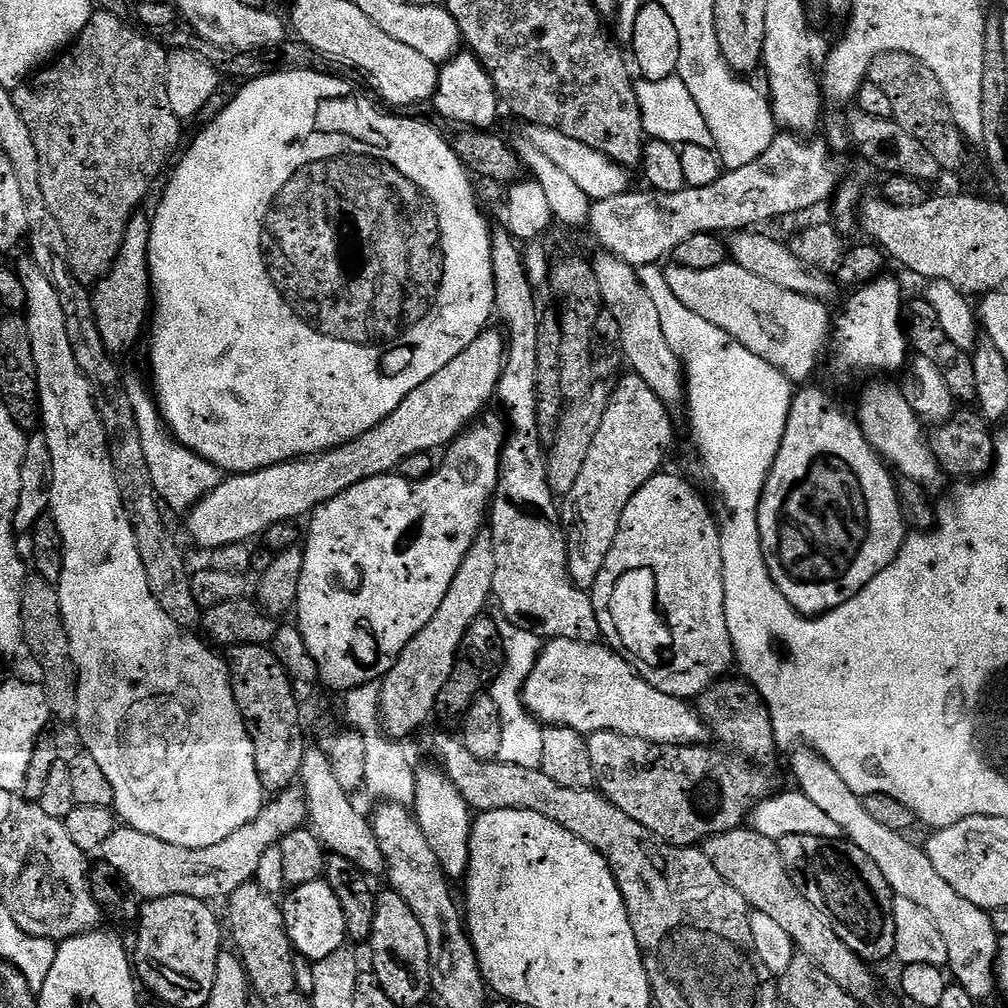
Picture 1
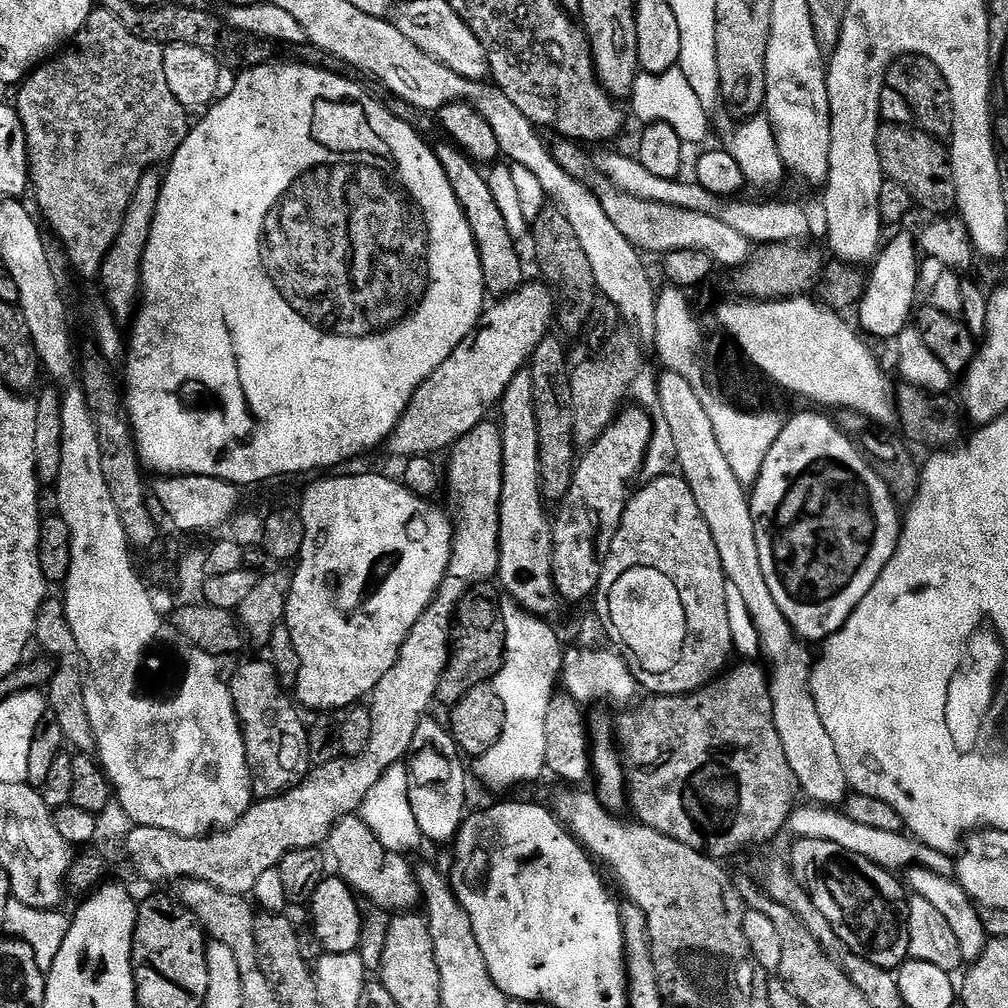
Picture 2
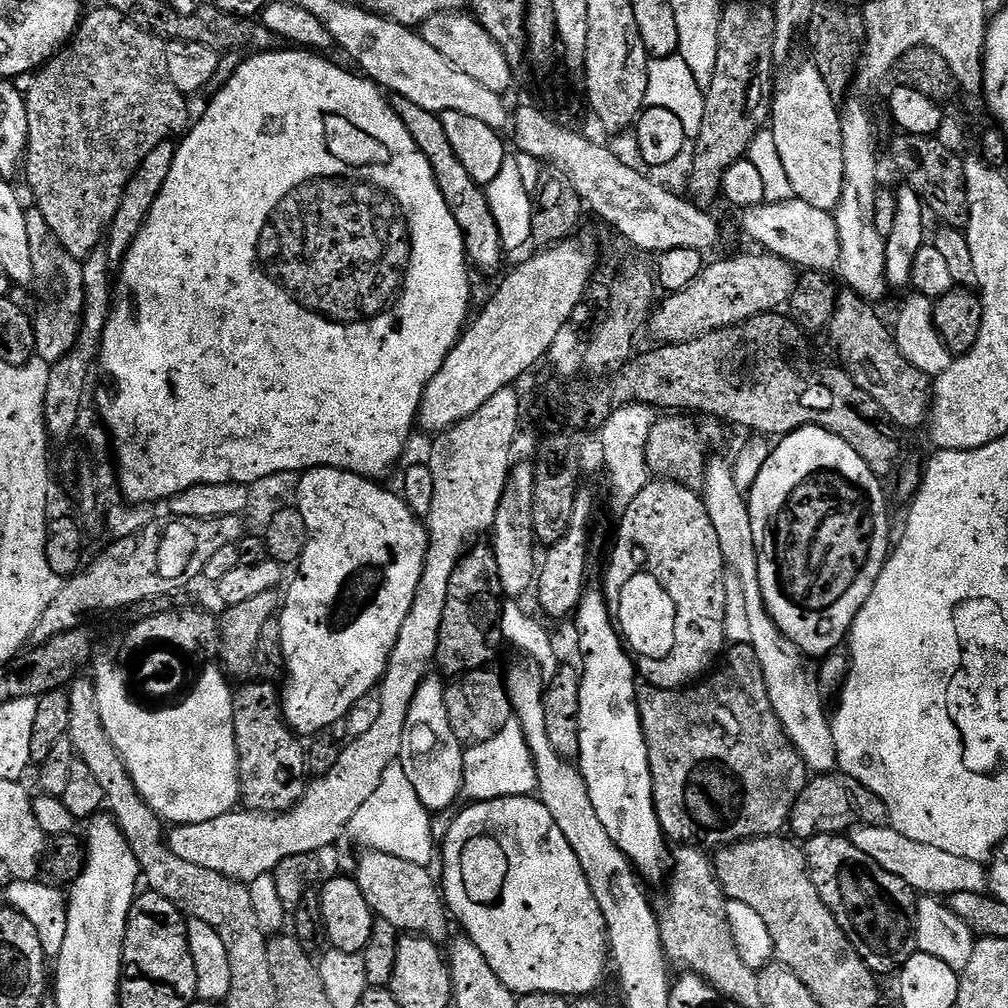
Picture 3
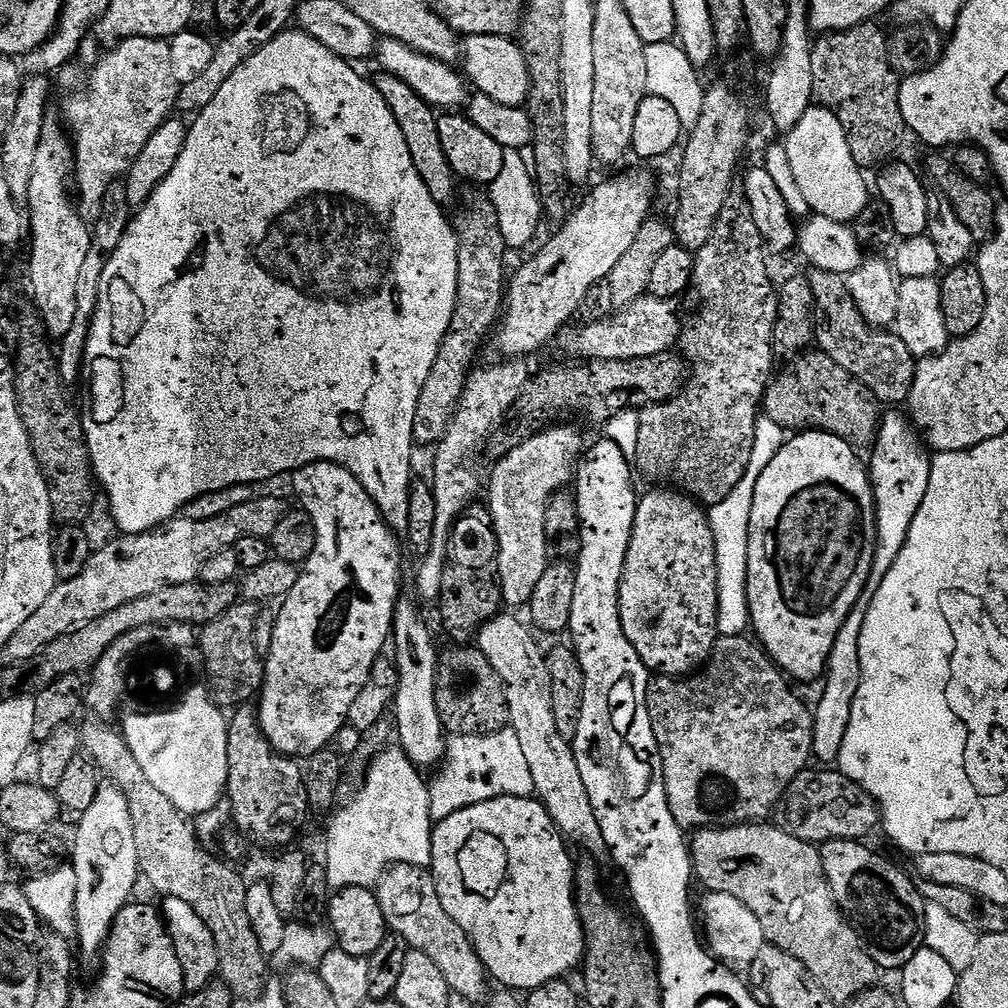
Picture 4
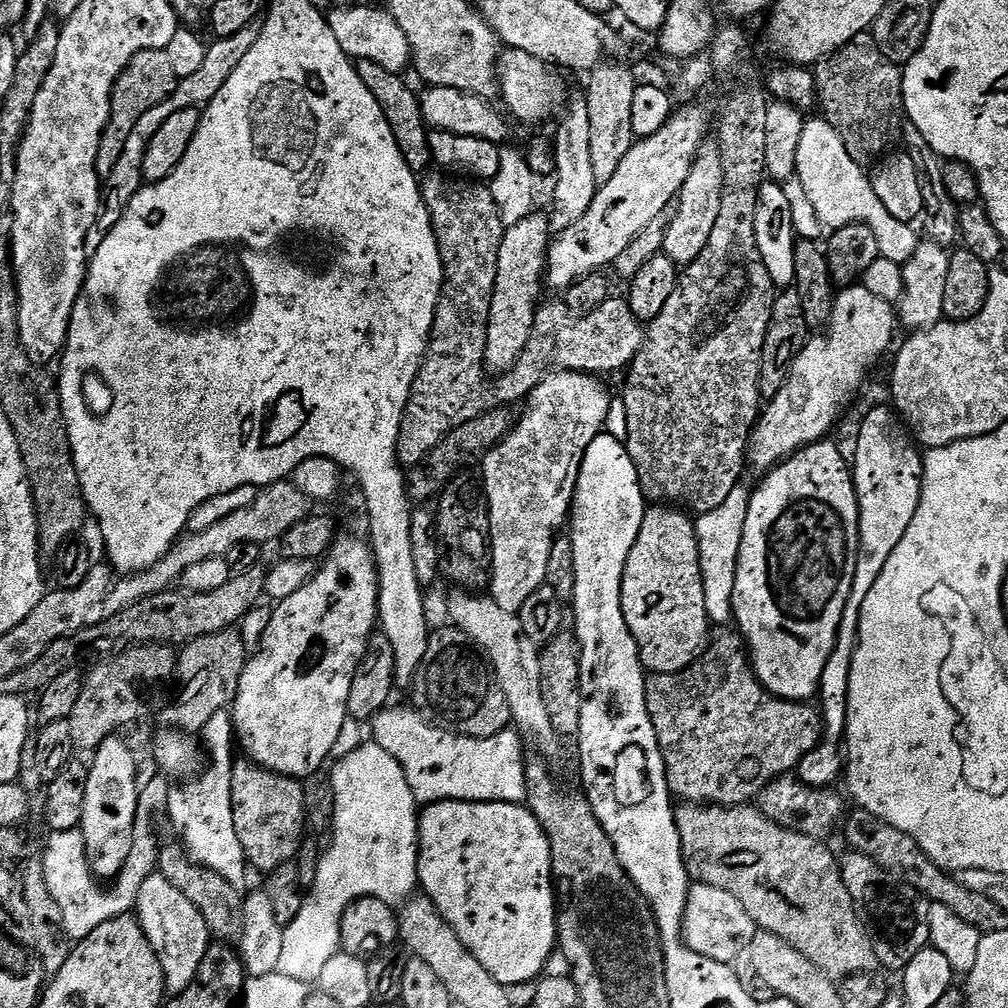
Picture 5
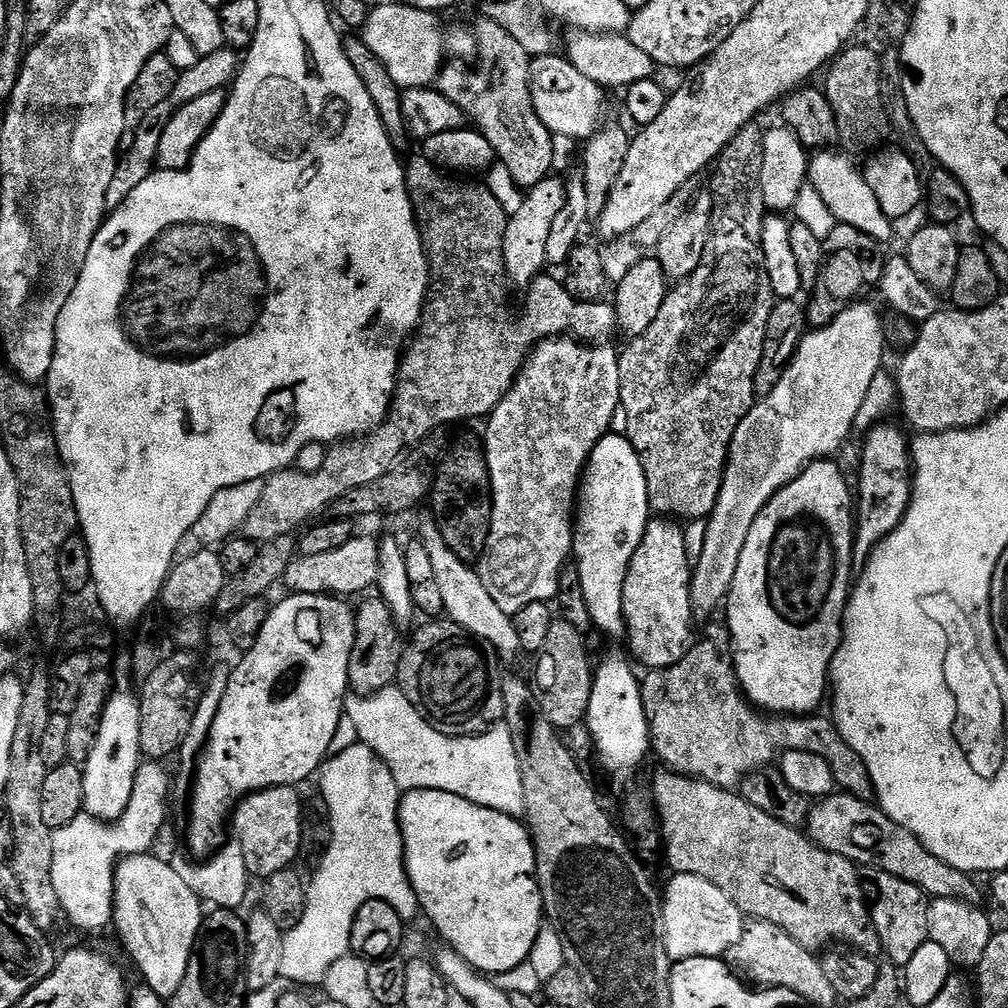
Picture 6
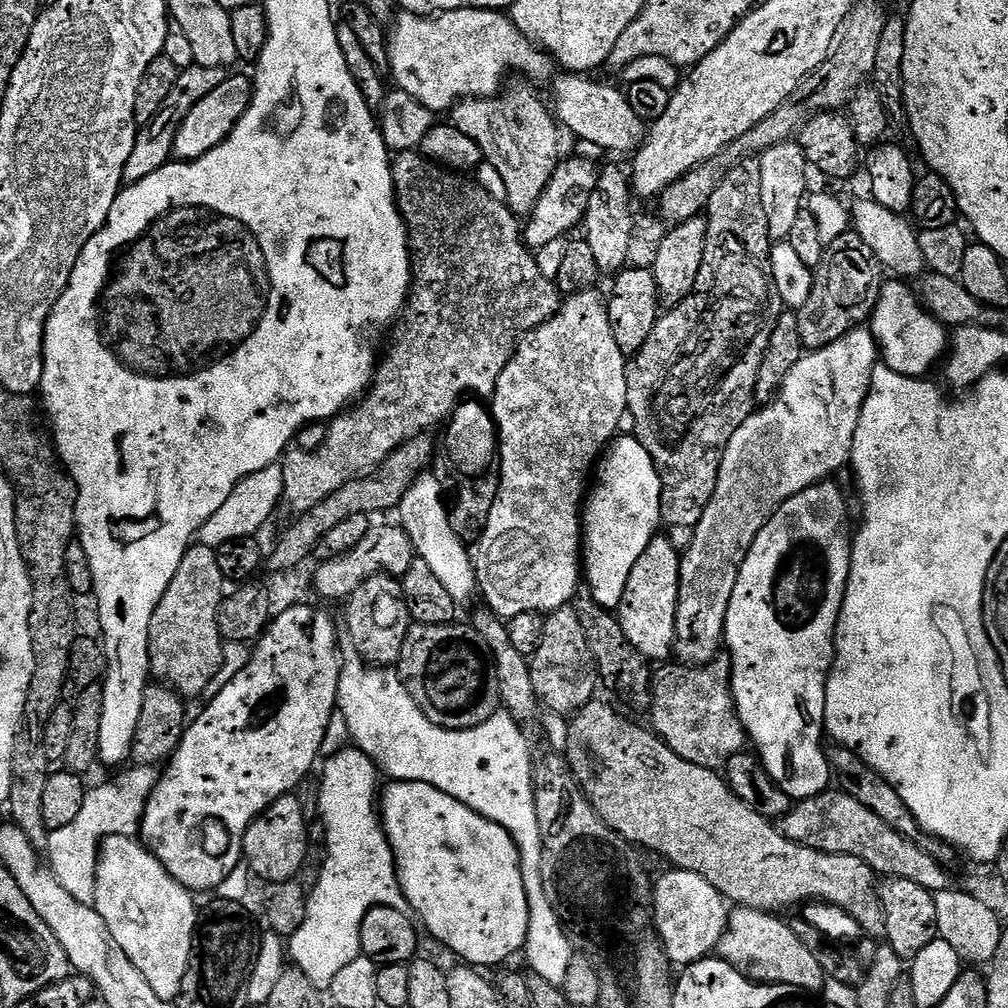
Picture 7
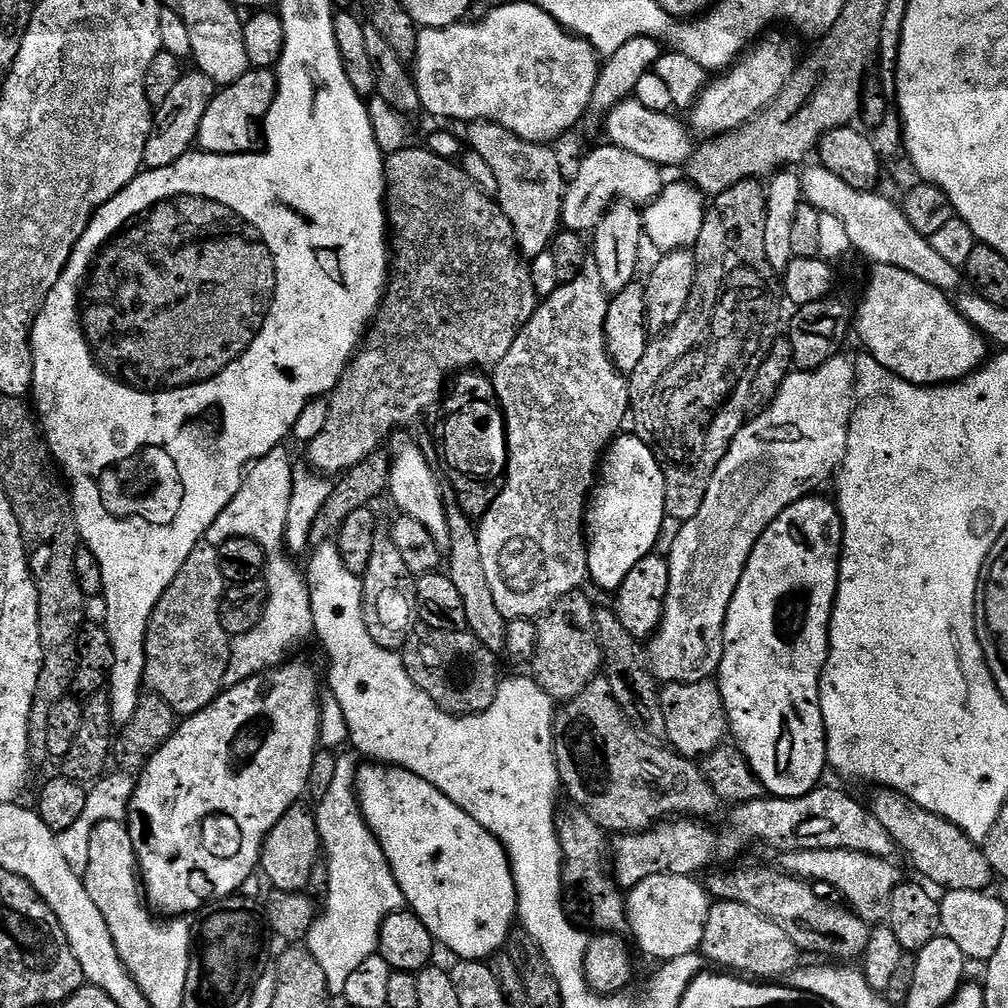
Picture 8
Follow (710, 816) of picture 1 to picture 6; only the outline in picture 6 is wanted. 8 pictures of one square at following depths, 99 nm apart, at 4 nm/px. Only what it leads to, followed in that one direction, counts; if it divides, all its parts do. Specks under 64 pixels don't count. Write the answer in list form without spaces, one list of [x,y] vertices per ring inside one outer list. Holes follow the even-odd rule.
[[[727,623],[712,624],[708,628],[708,633],[705,634],[704,640],[697,639],[684,657],[680,659],[674,666],[669,668],[658,668],[647,673],[648,677],[643,677],[640,685],[640,693],[642,694],[642,702],[644,703],[644,713],[648,719],[648,734],[652,738],[651,751],[660,755],[660,760],[665,769],[673,772],[681,772],[683,776],[692,776],[696,780],[705,780],[719,788],[727,788],[729,790],[739,789],[740,784],[751,772],[759,768],[767,768],[777,758],[784,755],[786,752],[809,752],[815,756],[821,756],[824,761],[830,766],[830,770],[834,774],[837,785],[847,795],[856,796],[859,800],[868,800],[873,795],[872,780],[868,776],[866,770],[866,762],[862,762],[862,758],[855,752],[851,746],[842,738],[842,734],[836,728],[836,721],[829,718],[827,715],[809,714],[806,716],[786,716],[783,714],[765,714],[763,711],[757,710],[752,701],[744,695],[740,687],[740,679],[736,673],[736,663],[732,657],[732,635],[728,629]]]

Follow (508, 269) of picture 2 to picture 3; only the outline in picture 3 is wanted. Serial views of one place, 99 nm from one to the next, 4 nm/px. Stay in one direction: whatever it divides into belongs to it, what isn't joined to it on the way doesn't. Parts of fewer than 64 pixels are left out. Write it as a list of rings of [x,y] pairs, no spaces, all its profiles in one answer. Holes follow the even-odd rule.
[[[393,95],[390,107],[403,124],[410,125],[408,133],[414,138],[414,146],[422,150],[426,162],[430,162],[430,170],[434,170],[434,178],[438,182],[438,190],[442,190],[442,198],[446,198],[446,206],[450,206],[450,214],[454,214],[454,222],[458,222],[458,230],[462,230],[464,249],[471,267],[478,268],[486,275],[492,276],[506,259],[506,253],[498,236],[498,226],[494,222],[494,214],[490,210],[487,191],[474,183],[470,174],[458,162],[458,154],[450,147],[446,138],[446,130],[442,130],[442,122],[437,113],[426,110],[417,104],[412,105],[406,98]]]

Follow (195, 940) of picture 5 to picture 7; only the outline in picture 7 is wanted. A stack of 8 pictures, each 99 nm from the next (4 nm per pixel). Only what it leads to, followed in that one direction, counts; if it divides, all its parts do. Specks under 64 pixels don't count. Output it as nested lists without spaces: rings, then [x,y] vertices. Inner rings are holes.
[[[108,836],[101,842],[94,907],[114,934],[114,942],[126,950],[126,958],[142,970],[150,990],[163,1000],[175,1001],[182,990],[182,978],[186,978],[198,923],[198,907],[192,900],[193,893],[183,888],[139,839]]]

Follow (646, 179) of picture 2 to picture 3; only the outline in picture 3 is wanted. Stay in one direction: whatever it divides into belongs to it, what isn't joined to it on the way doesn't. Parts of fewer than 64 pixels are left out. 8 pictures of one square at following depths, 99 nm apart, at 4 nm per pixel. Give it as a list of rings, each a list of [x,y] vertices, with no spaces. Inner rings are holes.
[[[793,198],[782,203],[765,202],[758,207],[745,209],[741,216],[742,228],[750,239],[758,243],[755,245],[790,261],[797,268],[830,272],[839,265],[841,243],[838,242],[836,219],[831,213]]]

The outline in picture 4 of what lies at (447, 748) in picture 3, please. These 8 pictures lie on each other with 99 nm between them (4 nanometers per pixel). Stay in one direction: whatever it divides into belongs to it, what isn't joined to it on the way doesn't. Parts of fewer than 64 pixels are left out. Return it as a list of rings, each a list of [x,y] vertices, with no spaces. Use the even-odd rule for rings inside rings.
[[[401,598],[396,602],[396,613],[394,614],[394,618],[392,619],[392,635],[390,637],[391,643],[394,645],[396,643],[396,656],[394,655],[394,663],[397,668],[398,674],[398,686],[397,692],[394,701],[394,712],[396,710],[396,728],[394,724],[394,732],[400,735],[400,740],[398,740],[399,747],[403,748],[406,755],[412,759],[413,764],[416,765],[417,768],[421,770],[427,770],[427,768],[435,769],[437,765],[443,761],[446,755],[446,733],[444,727],[442,726],[442,722],[438,718],[438,706],[436,705],[436,675],[438,674],[438,666],[440,665],[440,657],[438,655],[438,647],[436,648],[436,644],[432,641],[432,632],[430,629],[424,625],[424,620],[420,617],[420,612],[416,609],[417,601],[415,599],[407,600],[407,598]]]

